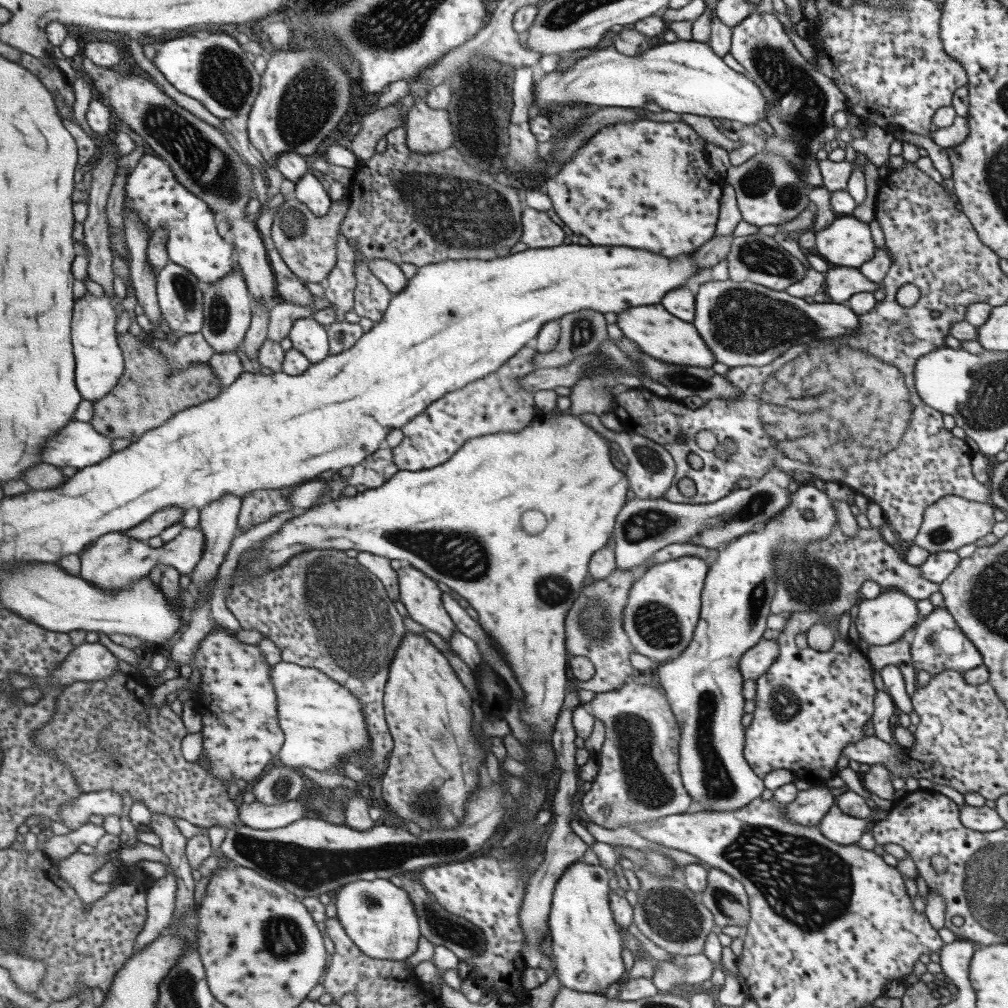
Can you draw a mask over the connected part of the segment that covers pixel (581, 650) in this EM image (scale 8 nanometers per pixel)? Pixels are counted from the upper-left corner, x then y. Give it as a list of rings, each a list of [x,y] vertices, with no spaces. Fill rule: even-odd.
[[[652,556],[632,570],[616,568],[611,575],[601,580],[590,580],[577,595],[567,613],[564,623],[565,644],[573,660],[573,675],[579,681],[577,689],[595,693],[609,692],[632,680],[636,671],[629,664],[629,654],[633,652],[623,629],[623,608],[631,583],[643,570],[653,566]]]

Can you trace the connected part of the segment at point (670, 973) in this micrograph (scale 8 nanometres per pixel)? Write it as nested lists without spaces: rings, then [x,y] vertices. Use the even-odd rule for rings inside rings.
[[[672,956],[671,962],[657,962],[651,976],[651,984],[659,992],[669,992],[710,980],[714,965],[703,956]]]

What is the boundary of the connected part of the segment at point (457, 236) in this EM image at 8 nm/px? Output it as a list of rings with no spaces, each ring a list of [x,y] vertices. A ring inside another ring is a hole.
[[[405,127],[393,129],[387,134],[387,147],[383,153],[375,153],[369,160],[358,160],[357,169],[347,188],[350,198],[347,218],[342,222],[342,233],[358,243],[361,265],[355,266],[357,288],[355,291],[355,312],[374,323],[381,322],[392,302],[393,294],[382,280],[373,273],[371,264],[375,259],[387,259],[398,265],[413,264],[423,268],[428,264],[449,259],[496,259],[511,255],[511,248],[521,240],[525,229],[524,211],[521,208],[519,192],[505,182],[498,172],[477,172],[465,158],[461,148],[455,144],[445,152],[420,154],[413,152],[408,144],[408,130]]]

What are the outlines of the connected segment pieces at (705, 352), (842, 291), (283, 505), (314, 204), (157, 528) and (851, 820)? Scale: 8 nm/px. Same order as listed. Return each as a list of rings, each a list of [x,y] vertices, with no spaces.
[[[660,302],[626,308],[616,313],[614,323],[621,330],[622,336],[633,341],[645,354],[661,362],[701,368],[710,368],[714,363],[713,355],[697,334],[695,327],[690,322],[669,314]]]
[[[830,266],[823,273],[825,280],[823,292],[834,303],[845,303],[847,298],[857,292],[872,292],[879,287],[878,283],[871,282],[858,268],[845,266]]]
[[[297,486],[279,488],[279,490],[261,490],[249,494],[243,499],[237,524],[237,534],[243,534],[258,524],[267,522],[275,514],[287,510],[295,511],[293,494]]]
[[[307,171],[296,183],[294,196],[299,199],[304,207],[309,207],[317,216],[325,216],[335,202],[325,190],[325,186],[319,182],[319,178],[311,171]]]
[[[181,507],[165,508],[153,515],[151,519],[144,520],[139,527],[131,528],[131,530],[125,531],[124,534],[127,537],[133,537],[141,542],[148,543],[155,536],[161,537],[161,534],[167,528],[177,525],[177,522],[183,518],[183,513],[185,511]]]
[[[832,804],[817,824],[817,828],[830,841],[847,846],[857,842],[870,823],[869,819],[849,816],[841,812],[836,804]]]

